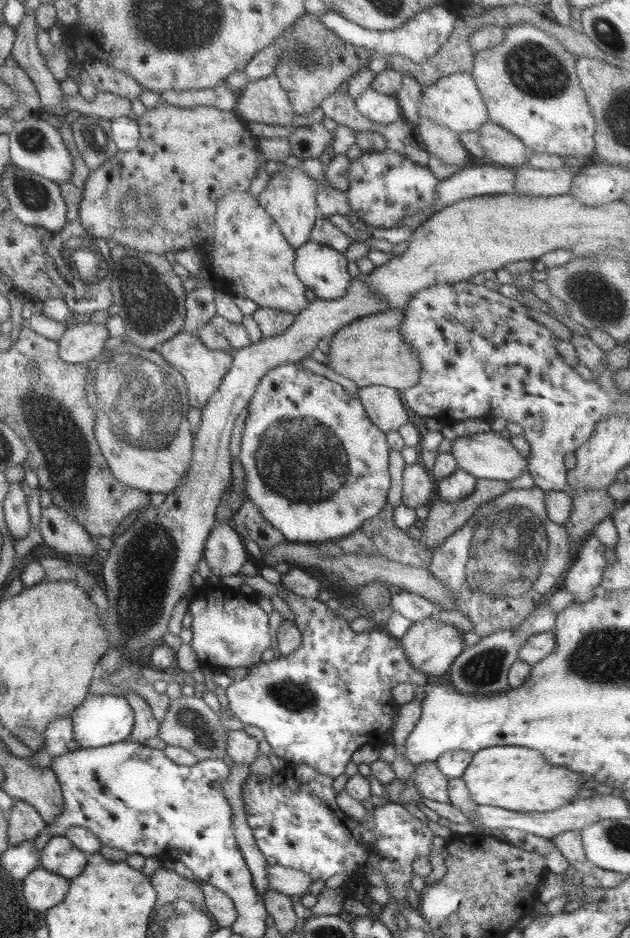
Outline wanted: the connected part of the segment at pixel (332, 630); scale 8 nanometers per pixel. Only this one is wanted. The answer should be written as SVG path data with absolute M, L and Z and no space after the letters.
M279 583L277 584L278 590L281 591L284 600L294 612L296 618L295 624L301 633L302 645L300 649L294 651L294 653L288 656L279 656L274 658L272 662L262 662L256 664L249 669L249 671L242 677L242 680L232 681L232 683L226 688L226 694L228 697L229 706L234 714L234 717L238 718L243 724L249 724L260 728L264 731L264 737L268 744L271 746L271 750L283 758L287 762L292 764L305 764L313 766L317 771L328 776L340 776L346 770L346 765L351 760L352 754L356 750L362 748L362 746L384 746L388 742L388 736L392 736L394 733L393 726L396 724L398 717L398 708L402 704L396 703L394 697L391 695L391 690L397 684L408 682L413 685L428 685L429 678L424 673L418 673L414 668L410 666L410 663L406 659L402 648L399 648L396 641L391 639L389 634L386 634L381 628L376 629L372 632L354 632L350 629L350 623L346 620L337 617L333 610L327 608L324 602L318 598L302 598L294 592L282 587Z

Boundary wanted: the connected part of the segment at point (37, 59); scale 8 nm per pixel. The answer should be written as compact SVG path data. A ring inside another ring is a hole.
M35 11L29 12L21 19L20 24L15 27L16 38L14 39L13 49L11 50L11 57L19 64L22 70L26 71L26 74L30 77L30 80L34 83L36 90L38 91L41 106L46 107L46 111L50 112L50 115L63 119L68 114L68 110L64 108L63 103L63 91L60 89L60 82L50 72L50 69L46 66L44 54L40 52L36 44L36 31L39 26L36 24Z

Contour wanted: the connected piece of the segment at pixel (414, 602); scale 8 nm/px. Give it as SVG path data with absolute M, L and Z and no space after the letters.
M404 590L397 594L392 593L391 605L394 612L402 615L410 623L420 622L440 612L439 608L434 606L430 600Z

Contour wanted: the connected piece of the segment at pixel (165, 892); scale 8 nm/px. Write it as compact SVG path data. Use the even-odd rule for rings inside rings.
M164 866L156 870L149 879L157 892L155 910L176 899L182 899L191 902L198 910L207 913L205 896L198 882L183 878L174 870L168 870Z

